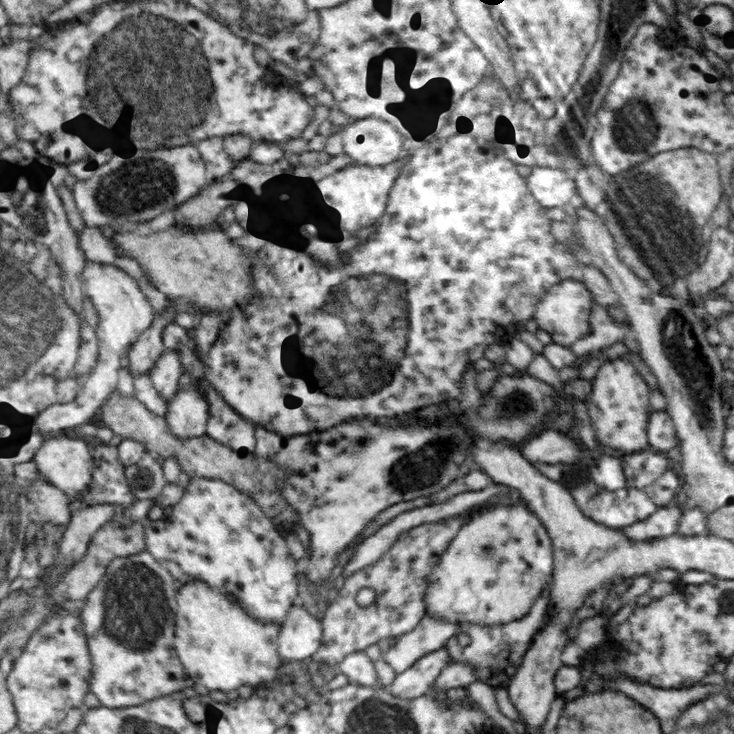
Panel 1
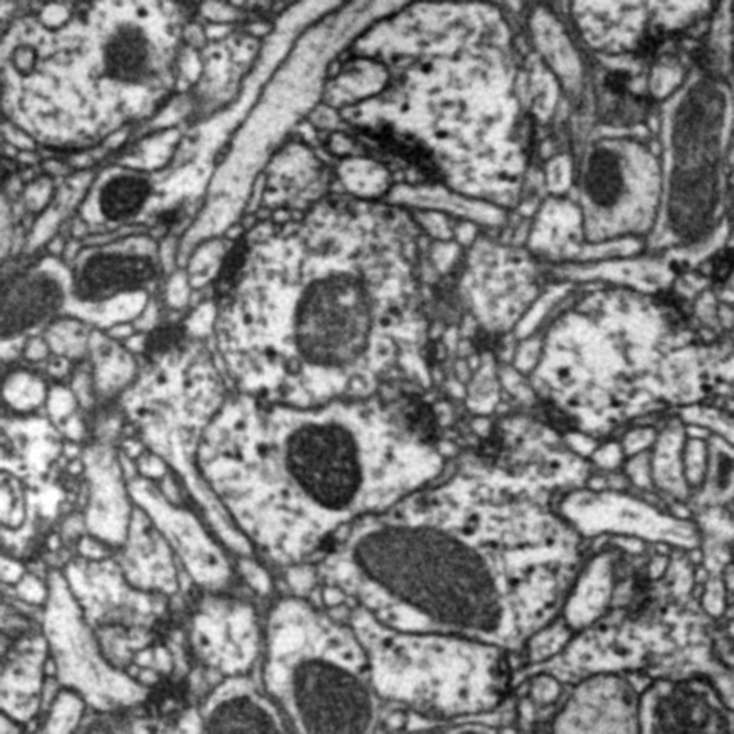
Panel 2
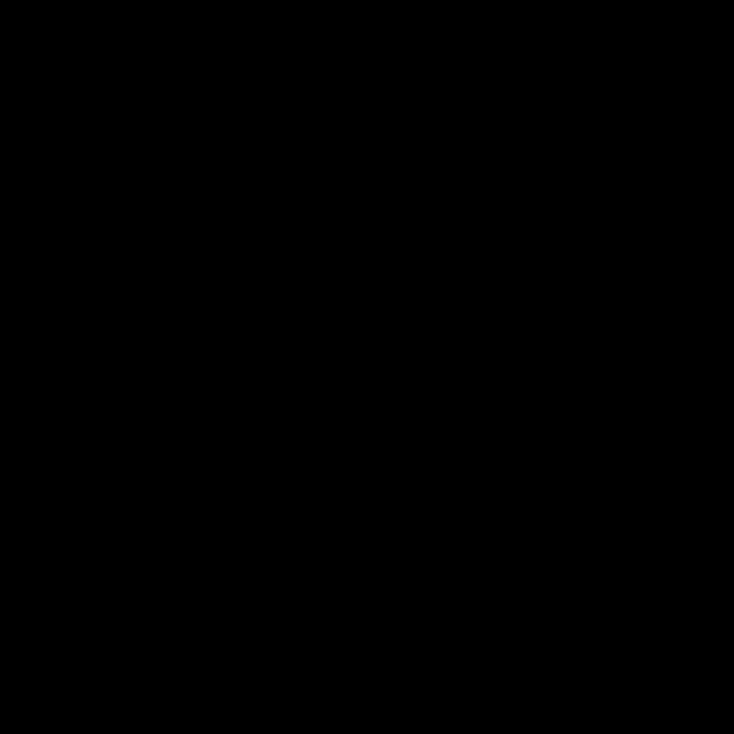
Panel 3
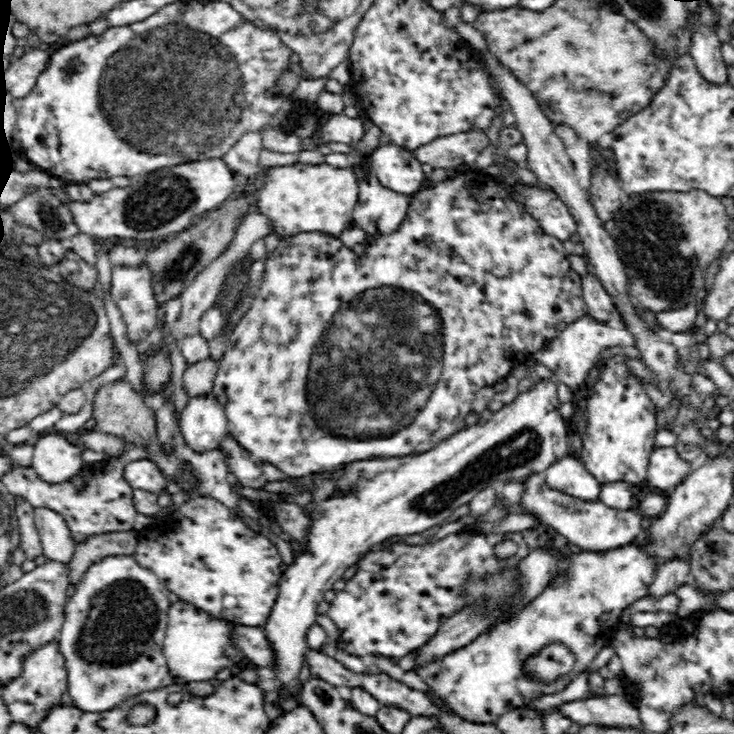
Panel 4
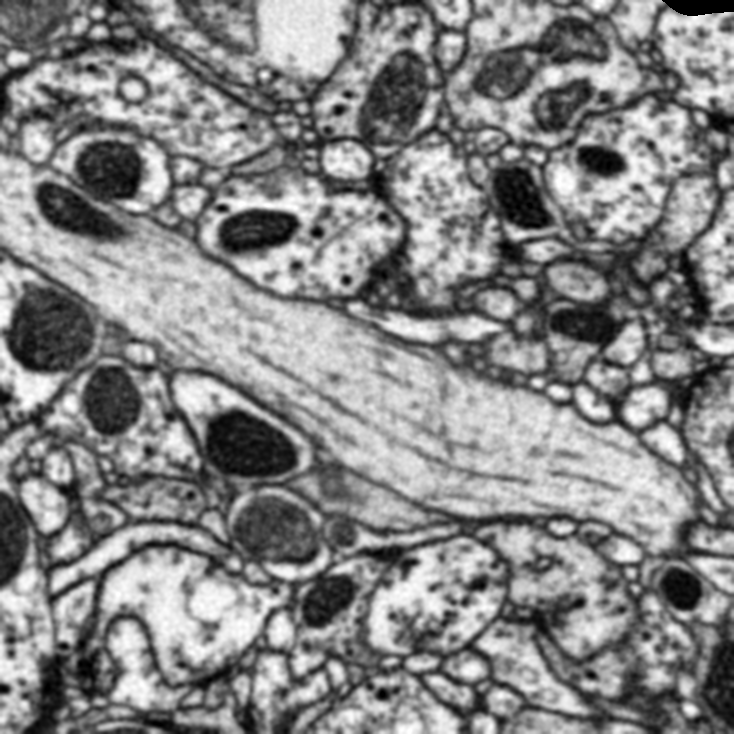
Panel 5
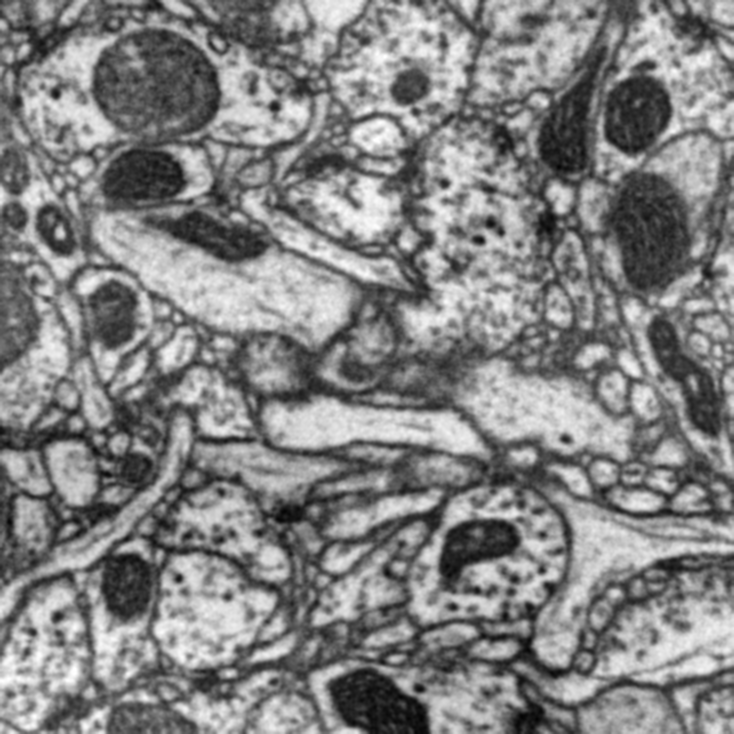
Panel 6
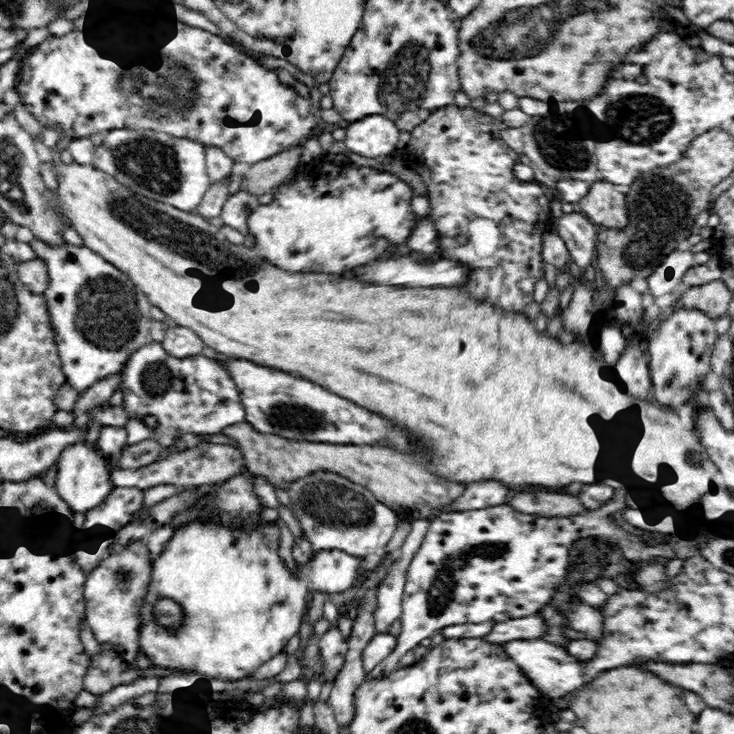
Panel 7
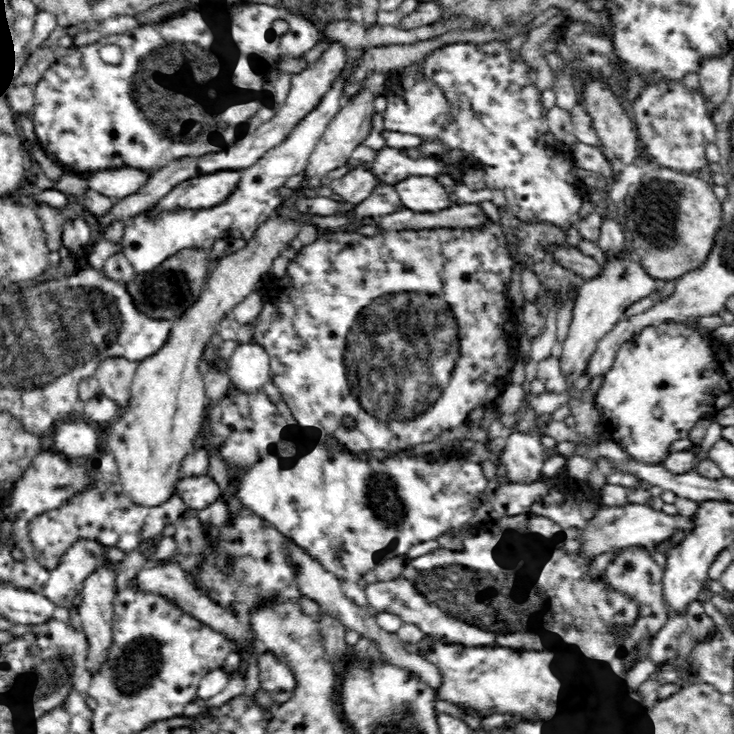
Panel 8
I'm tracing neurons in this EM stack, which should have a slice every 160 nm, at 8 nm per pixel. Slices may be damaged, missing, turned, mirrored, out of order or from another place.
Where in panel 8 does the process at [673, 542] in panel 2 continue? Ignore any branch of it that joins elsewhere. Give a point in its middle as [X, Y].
[635, 525]

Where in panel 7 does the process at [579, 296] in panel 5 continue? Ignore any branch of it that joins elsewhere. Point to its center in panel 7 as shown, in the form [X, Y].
[605, 206]

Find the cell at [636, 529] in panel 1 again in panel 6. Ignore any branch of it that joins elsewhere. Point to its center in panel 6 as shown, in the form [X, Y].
[694, 498]

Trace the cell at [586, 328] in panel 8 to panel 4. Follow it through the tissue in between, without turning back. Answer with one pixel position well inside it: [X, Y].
[377, 500]

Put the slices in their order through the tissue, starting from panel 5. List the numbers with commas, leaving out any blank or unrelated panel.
5, 7, 6, 1, 4, 8, 2

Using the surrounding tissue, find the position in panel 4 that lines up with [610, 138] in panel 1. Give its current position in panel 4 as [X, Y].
[630, 169]

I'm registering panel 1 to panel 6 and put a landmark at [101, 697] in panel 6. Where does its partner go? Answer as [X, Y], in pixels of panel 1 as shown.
[113, 699]

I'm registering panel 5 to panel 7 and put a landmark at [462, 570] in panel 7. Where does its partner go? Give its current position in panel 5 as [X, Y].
[412, 604]

